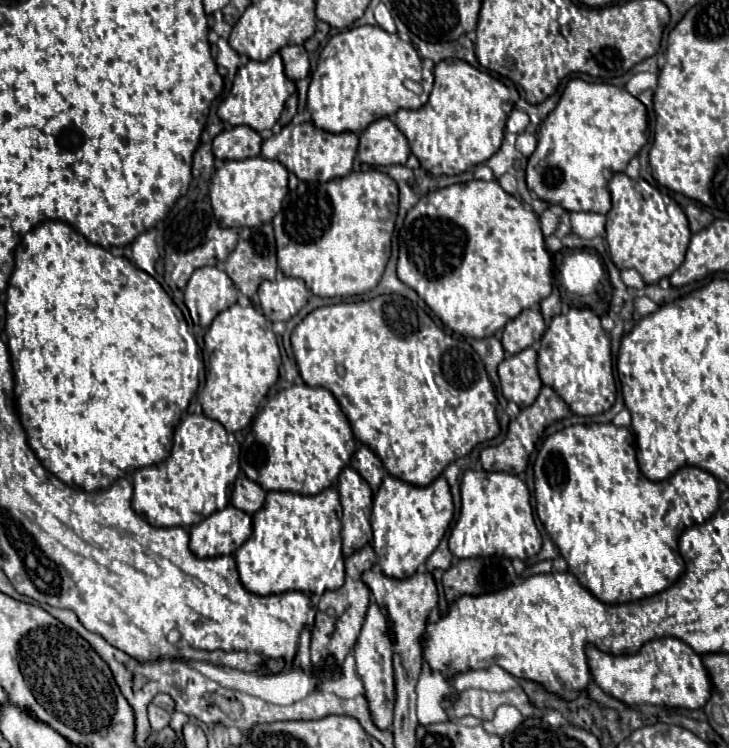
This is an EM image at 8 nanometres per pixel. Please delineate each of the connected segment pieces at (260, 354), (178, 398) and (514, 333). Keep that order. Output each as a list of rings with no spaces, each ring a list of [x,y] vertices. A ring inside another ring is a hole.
[[[232,304],[214,318],[204,342],[209,370],[200,396],[202,410],[208,418],[218,420],[228,432],[238,432],[252,422],[260,402],[278,380],[280,350],[272,332],[272,322],[254,306]]]
[[[44,218],[40,226],[32,226],[32,232],[28,232],[20,244],[16,246],[16,268],[8,280],[8,300],[6,300],[6,336],[8,336],[8,350],[10,350],[10,362],[14,368],[14,396],[16,404],[20,408],[18,416],[26,430],[28,444],[36,452],[36,456],[42,460],[42,464],[64,484],[72,486],[74,490],[106,490],[116,482],[116,478],[130,476],[134,470],[152,466],[156,462],[162,462],[168,458],[172,448],[172,436],[174,428],[180,422],[182,412],[188,408],[190,398],[197,391],[200,372],[204,370],[202,352],[198,348],[197,341],[186,323],[182,310],[172,302],[172,298],[166,294],[166,290],[144,270],[138,270],[130,260],[118,258],[104,250],[102,246],[90,244],[78,230],[68,226],[66,222],[52,222]]]
[[[538,308],[522,310],[514,320],[510,320],[502,330],[502,346],[508,354],[516,354],[534,342],[540,342],[546,330],[544,318]]]

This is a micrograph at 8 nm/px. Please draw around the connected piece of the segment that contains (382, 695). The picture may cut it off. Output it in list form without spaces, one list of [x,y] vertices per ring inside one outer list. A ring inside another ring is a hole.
[[[370,600],[366,622],[364,622],[362,632],[358,636],[356,672],[364,682],[364,696],[368,698],[368,712],[372,714],[372,722],[376,722],[376,726],[380,726],[380,730],[388,730],[392,726],[392,710],[394,710],[394,702],[396,702],[392,648],[390,648],[386,618],[374,600]]]

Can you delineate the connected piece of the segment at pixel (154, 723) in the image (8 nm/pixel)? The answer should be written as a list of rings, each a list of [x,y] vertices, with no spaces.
[[[150,704],[150,706],[148,706],[148,718],[150,718],[152,730],[158,732],[158,730],[162,730],[162,728],[168,726],[168,722],[170,722],[170,712],[166,712],[166,710]]]

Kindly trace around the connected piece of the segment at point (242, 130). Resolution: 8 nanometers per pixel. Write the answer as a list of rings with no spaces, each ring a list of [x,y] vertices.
[[[234,126],[230,130],[222,130],[214,142],[212,152],[222,160],[244,160],[260,154],[262,138],[250,126]]]

